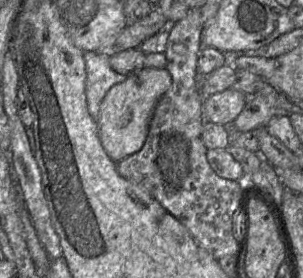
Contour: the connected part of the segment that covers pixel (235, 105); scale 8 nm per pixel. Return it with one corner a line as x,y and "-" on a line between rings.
233,88
204,97
204,121
231,126
243,110
248,98
250,97

